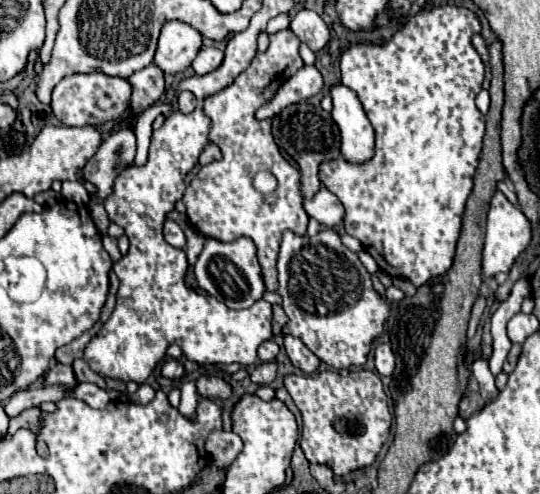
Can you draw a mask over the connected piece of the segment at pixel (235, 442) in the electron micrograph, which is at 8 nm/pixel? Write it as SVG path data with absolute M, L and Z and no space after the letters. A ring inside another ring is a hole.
M212 431L206 441L206 451L212 455L214 465L228 467L240 455L242 439L232 431Z

